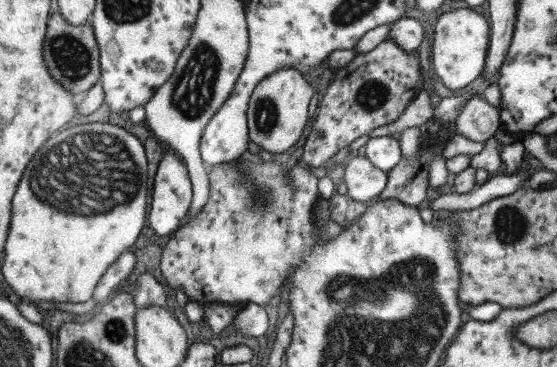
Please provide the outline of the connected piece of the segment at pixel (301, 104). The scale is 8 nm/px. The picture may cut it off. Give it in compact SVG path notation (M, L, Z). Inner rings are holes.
M282 68L258 83L249 98L247 127L249 139L271 154L290 149L302 136L308 123L313 86L298 68Z

